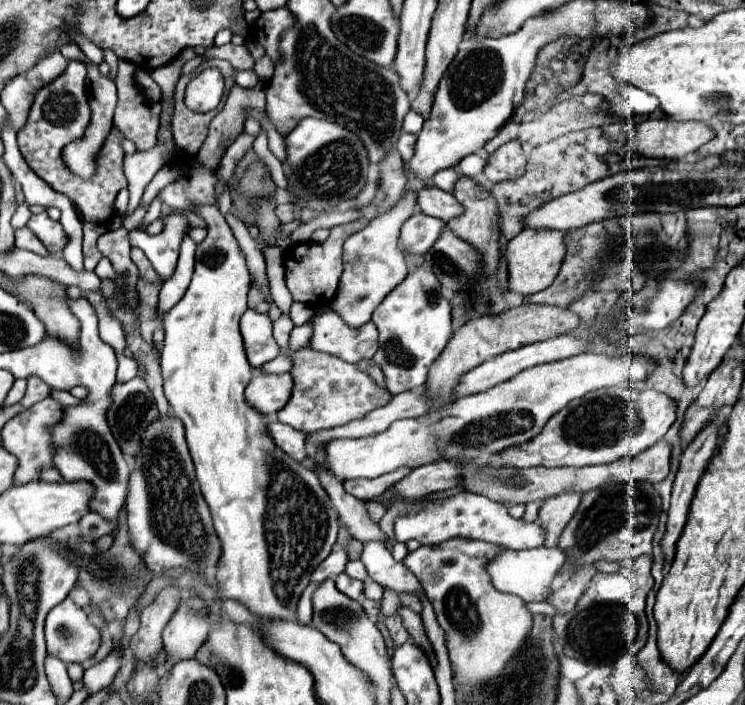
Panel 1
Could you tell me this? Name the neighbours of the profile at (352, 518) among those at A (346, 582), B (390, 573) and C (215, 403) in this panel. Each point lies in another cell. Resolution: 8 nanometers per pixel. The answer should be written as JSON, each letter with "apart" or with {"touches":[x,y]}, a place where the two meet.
{"A":"apart","B":{"touches":[380,543]},"C":{"touches":[329,497]}}

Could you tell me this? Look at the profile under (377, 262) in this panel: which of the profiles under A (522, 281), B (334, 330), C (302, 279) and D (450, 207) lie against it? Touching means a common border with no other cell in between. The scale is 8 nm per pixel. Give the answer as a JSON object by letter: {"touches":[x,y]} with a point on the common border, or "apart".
{"A":"apart","B":{"touches":[345,321]},"C":{"touches":[342,260]},"D":{"touches":[416,201]}}

